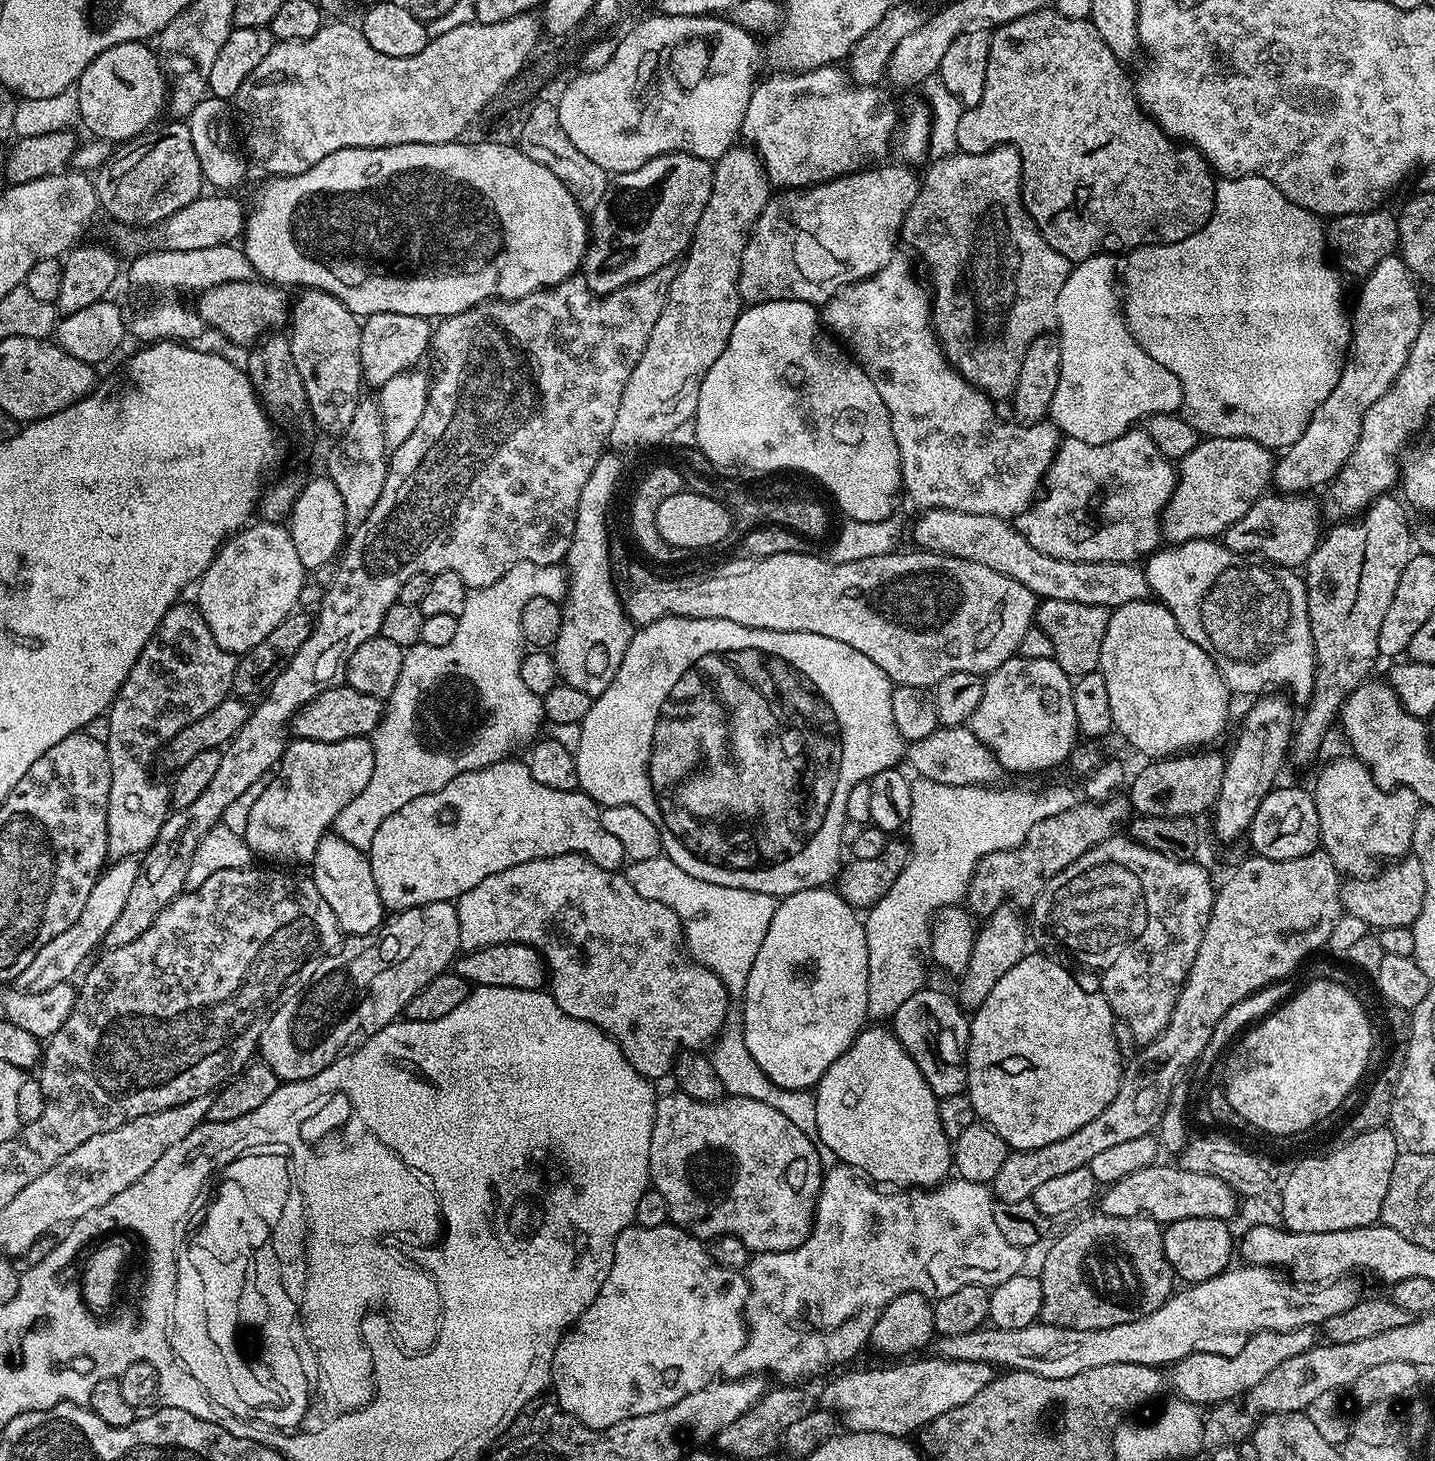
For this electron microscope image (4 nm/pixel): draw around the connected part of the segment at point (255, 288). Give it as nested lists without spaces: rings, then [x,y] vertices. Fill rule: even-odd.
[[[259,278],[244,281],[228,281],[222,285],[206,289],[199,293],[200,301],[194,305],[195,311],[209,329],[221,332],[228,340],[236,344],[252,346],[265,334],[289,323],[290,296],[283,287],[269,284]]]

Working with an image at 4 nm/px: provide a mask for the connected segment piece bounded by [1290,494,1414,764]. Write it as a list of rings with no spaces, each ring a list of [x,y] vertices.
[[[1392,494],[1379,496],[1363,514],[1333,523],[1332,529],[1323,533],[1314,554],[1303,569],[1302,579],[1308,590],[1310,634],[1316,643],[1316,672],[1312,697],[1302,708],[1304,717],[1301,720],[1299,717],[1294,724],[1290,745],[1291,763],[1293,760],[1296,764],[1308,764],[1319,754],[1332,724],[1334,728],[1337,723],[1340,707],[1348,701],[1348,695],[1357,691],[1373,675],[1372,667],[1380,656],[1378,629],[1382,627],[1382,618],[1386,618],[1386,610],[1390,610],[1390,602],[1394,602],[1398,578],[1402,578],[1402,570],[1406,570],[1406,562],[1414,554],[1414,532],[1408,529],[1405,505],[1394,497]]]

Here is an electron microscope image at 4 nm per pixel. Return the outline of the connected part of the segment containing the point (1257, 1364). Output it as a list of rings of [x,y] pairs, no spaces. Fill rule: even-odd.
[[[1307,1324],[1295,1328],[1293,1332],[1282,1330],[1266,1330],[1254,1334],[1233,1356],[1222,1354],[1206,1354],[1195,1352],[1171,1365],[1172,1384],[1176,1387],[1175,1395],[1181,1400],[1189,1400],[1191,1404],[1211,1406],[1225,1404],[1228,1400],[1236,1400],[1247,1394],[1270,1370],[1278,1370],[1282,1362],[1290,1362],[1290,1358],[1298,1358],[1298,1354],[1306,1354],[1318,1343],[1318,1332],[1313,1325]]]

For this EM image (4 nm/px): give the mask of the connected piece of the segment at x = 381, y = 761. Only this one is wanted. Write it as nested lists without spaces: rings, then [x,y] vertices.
[[[520,562],[516,566],[512,566],[506,574],[498,578],[497,582],[491,583],[490,586],[469,589],[466,603],[462,608],[462,614],[456,619],[458,627],[454,634],[454,642],[450,642],[447,646],[426,646],[419,643],[404,649],[402,674],[398,674],[398,686],[393,690],[392,695],[387,697],[384,717],[381,718],[380,725],[370,737],[374,746],[374,774],[370,774],[370,782],[366,786],[366,790],[362,790],[362,793],[358,794],[358,797],[354,798],[336,816],[332,827],[335,835],[342,837],[344,841],[350,842],[351,845],[356,845],[359,849],[364,850],[364,844],[371,846],[368,842],[368,828],[372,828],[372,824],[382,826],[380,812],[391,812],[394,814],[394,810],[402,810],[402,806],[406,806],[406,802],[414,802],[414,798],[422,798],[422,794],[434,794],[438,790],[442,790],[442,786],[454,782],[454,778],[458,778],[470,770],[478,770],[498,762],[501,758],[507,757],[511,753],[508,751],[515,744],[526,743],[525,745],[527,745],[538,734],[536,732],[539,730],[540,724],[543,725],[545,721],[544,701],[543,697],[531,692],[525,683],[522,682],[521,658],[526,651],[526,643],[521,632],[521,612],[524,610],[524,606],[528,604],[528,601],[534,597],[541,596],[542,598],[557,602],[561,601],[567,595],[567,588],[567,569],[563,565]]]

